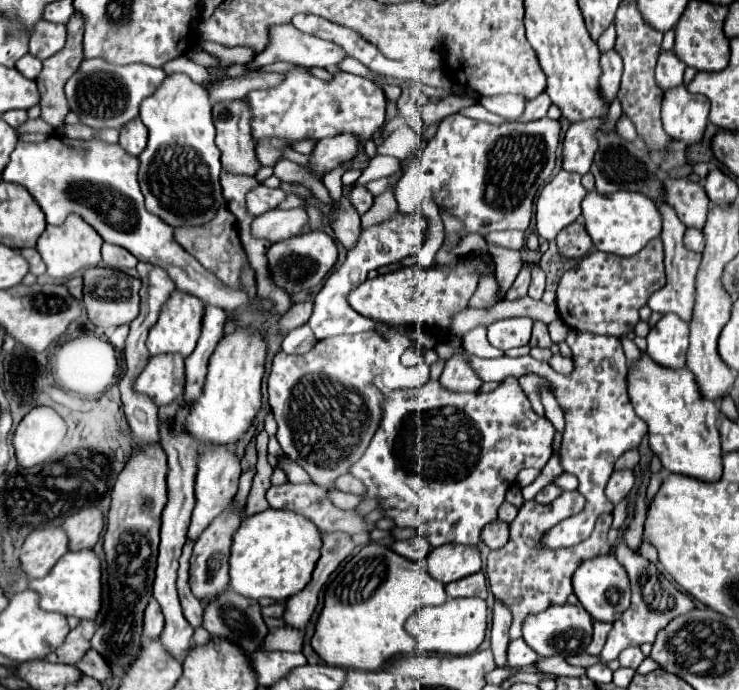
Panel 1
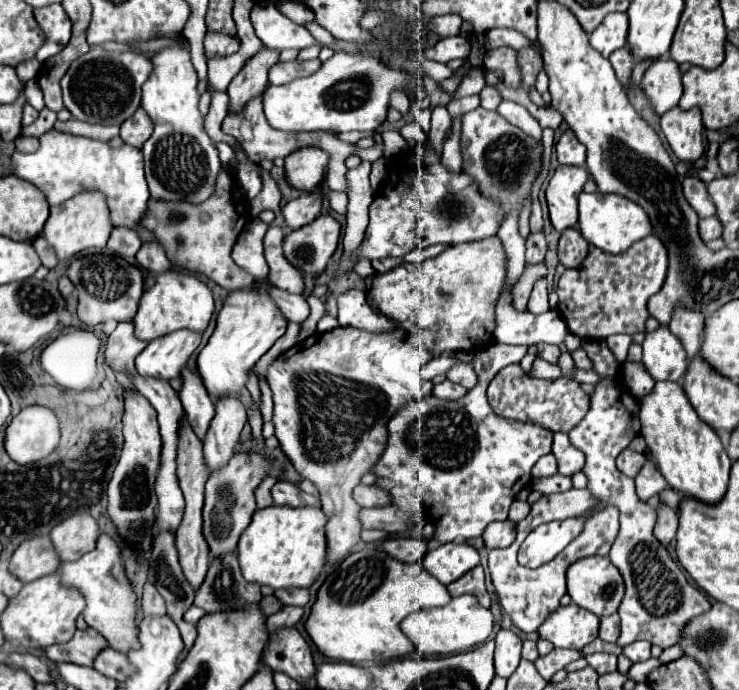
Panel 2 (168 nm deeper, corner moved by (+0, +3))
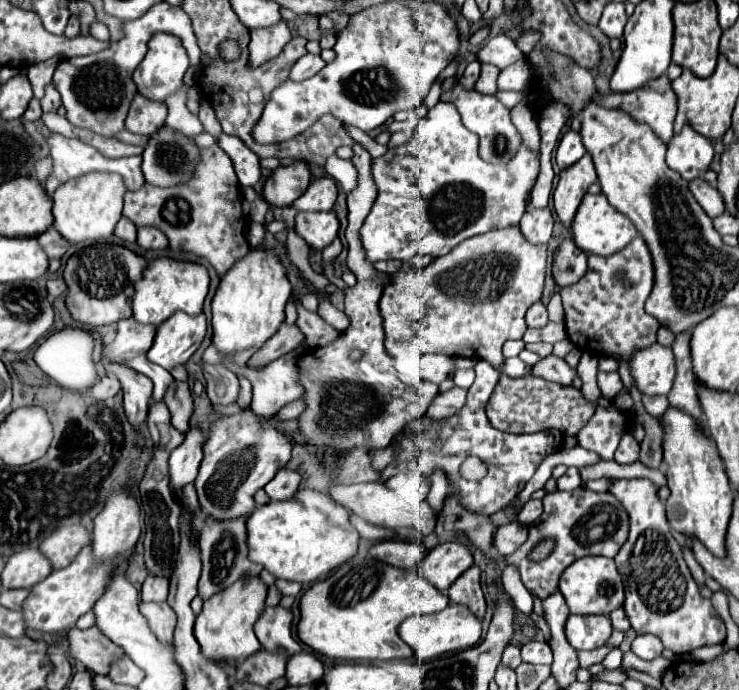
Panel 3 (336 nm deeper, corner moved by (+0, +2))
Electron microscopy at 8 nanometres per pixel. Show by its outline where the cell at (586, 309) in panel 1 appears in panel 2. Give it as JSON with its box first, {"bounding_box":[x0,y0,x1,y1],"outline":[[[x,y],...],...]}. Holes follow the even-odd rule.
{"bounding_box":[557,234,667,340],"outline":[[[649,234],[637,240],[623,254],[607,254],[591,246],[579,268],[567,270],[557,286],[559,312],[569,326],[569,332],[581,340],[605,340],[613,334],[645,332],[649,318],[647,300],[661,290],[667,274],[667,250],[663,242]]]}

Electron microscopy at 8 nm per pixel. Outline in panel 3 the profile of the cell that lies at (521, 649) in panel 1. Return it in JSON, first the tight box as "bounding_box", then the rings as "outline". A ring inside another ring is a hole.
{"bounding_box":[521,641,553,665],"outline":[[[529,641],[521,647],[521,657],[525,663],[533,663],[533,665],[551,665],[553,655],[551,655],[551,647],[545,641]]]}

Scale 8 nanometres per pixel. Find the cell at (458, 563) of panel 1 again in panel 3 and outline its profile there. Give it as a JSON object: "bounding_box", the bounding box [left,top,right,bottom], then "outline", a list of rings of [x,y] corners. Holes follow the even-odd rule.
{"bounding_box":[419,541,473,591],"outline":[[[447,541],[431,549],[419,563],[421,575],[439,591],[447,591],[451,583],[473,565],[473,553],[467,545]]]}

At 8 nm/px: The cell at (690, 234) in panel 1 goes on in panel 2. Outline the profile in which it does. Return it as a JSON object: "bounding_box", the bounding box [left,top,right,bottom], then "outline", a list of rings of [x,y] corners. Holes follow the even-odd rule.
{"bounding_box":[699,216,723,242],"outline":[[[713,216],[713,218],[701,220],[699,230],[701,230],[701,238],[705,238],[705,242],[709,242],[709,240],[715,240],[715,238],[721,238],[723,224],[721,224],[721,220],[717,216]]]}

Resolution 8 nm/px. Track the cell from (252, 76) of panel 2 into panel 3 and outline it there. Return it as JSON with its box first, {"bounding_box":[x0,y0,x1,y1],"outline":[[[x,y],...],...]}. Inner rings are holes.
{"bounding_box":[249,23,291,67],"outline":[[[283,23],[271,27],[271,29],[257,29],[251,31],[251,43],[249,43],[249,67],[261,67],[263,63],[275,59],[283,47],[291,41],[291,33]]]}

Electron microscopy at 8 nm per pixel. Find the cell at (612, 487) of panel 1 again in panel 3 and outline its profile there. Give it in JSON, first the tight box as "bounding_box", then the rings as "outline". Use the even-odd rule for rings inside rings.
{"bounding_box":[615,433,639,465],"outline":[[[627,433],[621,439],[621,443],[619,443],[617,451],[615,451],[615,461],[621,463],[621,465],[629,465],[629,463],[639,461],[639,443],[633,439],[631,433]]]}

